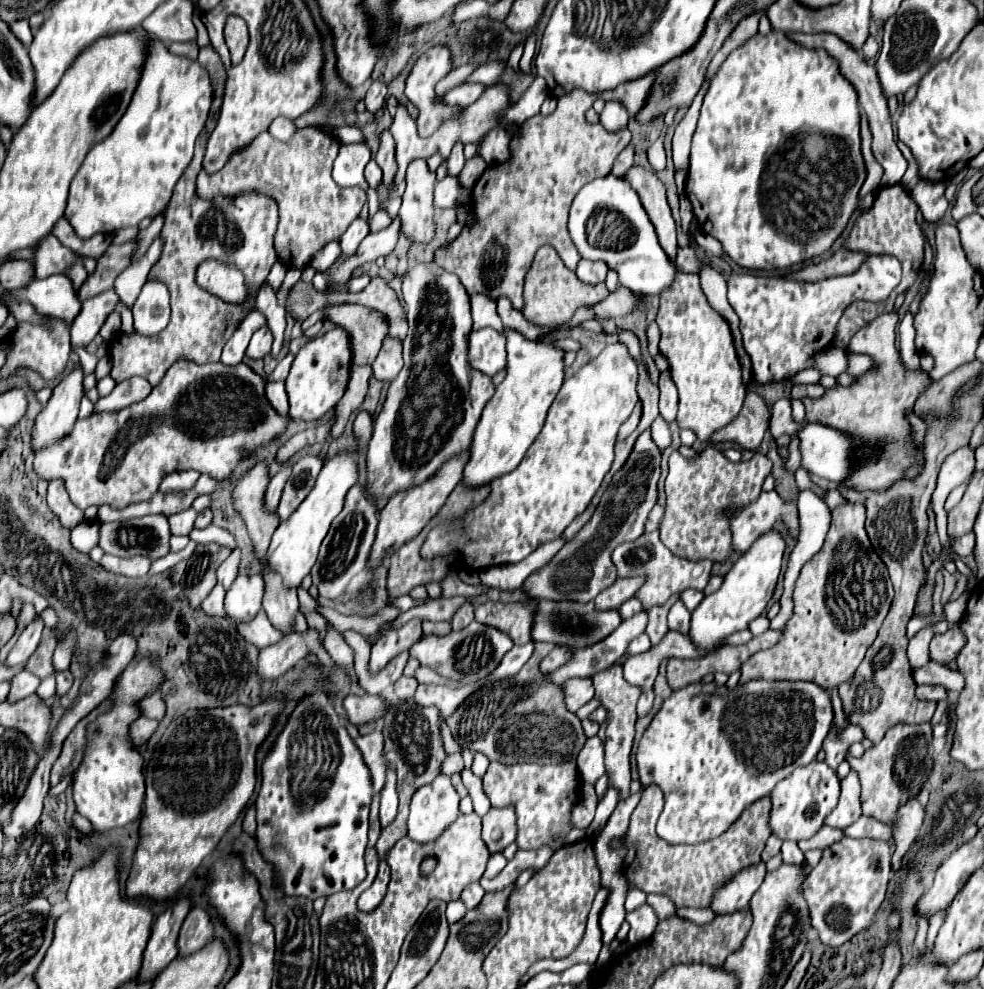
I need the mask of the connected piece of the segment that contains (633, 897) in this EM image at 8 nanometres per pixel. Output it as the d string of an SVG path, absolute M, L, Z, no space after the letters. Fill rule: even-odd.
M637 888L631 889L626 897L626 901L624 904L626 912L633 911L640 907L641 904L645 904L647 899L647 895L640 891Z

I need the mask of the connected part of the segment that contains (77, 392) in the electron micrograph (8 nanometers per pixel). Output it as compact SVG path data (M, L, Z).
M77 365L67 377L59 381L53 389L53 397L47 407L39 413L33 429L33 447L41 449L53 441L67 435L79 413L79 403L83 399L83 369Z

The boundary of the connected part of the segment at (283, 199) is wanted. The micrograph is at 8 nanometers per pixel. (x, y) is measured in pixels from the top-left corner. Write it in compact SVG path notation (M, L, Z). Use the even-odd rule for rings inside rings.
M321 127L297 129L287 143L269 137L269 133L261 133L245 151L235 153L229 165L217 175L201 171L197 177L197 195L201 199L213 199L217 195L233 197L243 191L259 191L273 197L279 205L279 227L273 243L279 261L285 263L287 269L305 269L319 249L345 233L367 203L363 189L339 187L331 181L331 163L339 147L339 141L323 133Z

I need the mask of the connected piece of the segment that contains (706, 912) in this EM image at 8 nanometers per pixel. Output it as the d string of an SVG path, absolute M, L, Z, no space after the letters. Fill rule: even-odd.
M677 907L675 915L685 917L689 921L693 921L693 923L709 923L715 913L711 909L681 909L681 907Z

